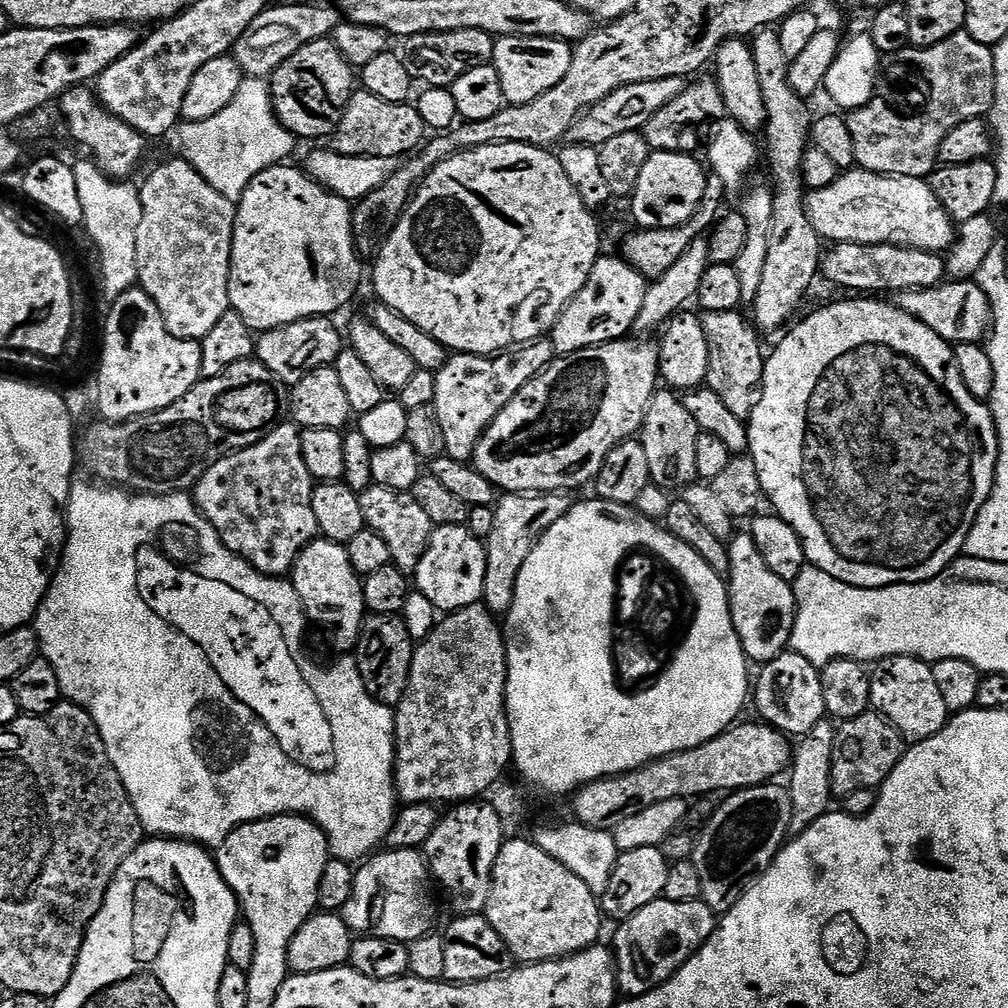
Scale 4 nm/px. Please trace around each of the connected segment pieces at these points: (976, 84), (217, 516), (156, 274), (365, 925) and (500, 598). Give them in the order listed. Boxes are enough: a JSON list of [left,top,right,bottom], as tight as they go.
[[846,30,994,177],[194,422,318,578],[138,158,236,340],[343,850,436,940],[484,492,573,614]]

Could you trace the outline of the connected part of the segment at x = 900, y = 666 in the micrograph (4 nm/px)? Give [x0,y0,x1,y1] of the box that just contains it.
[870,656,950,745]

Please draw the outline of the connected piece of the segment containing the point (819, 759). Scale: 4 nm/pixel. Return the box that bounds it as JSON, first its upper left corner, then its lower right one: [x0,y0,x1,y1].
[786,718,837,837]

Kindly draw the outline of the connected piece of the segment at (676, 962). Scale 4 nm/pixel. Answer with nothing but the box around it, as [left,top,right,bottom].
[610,898,718,997]

